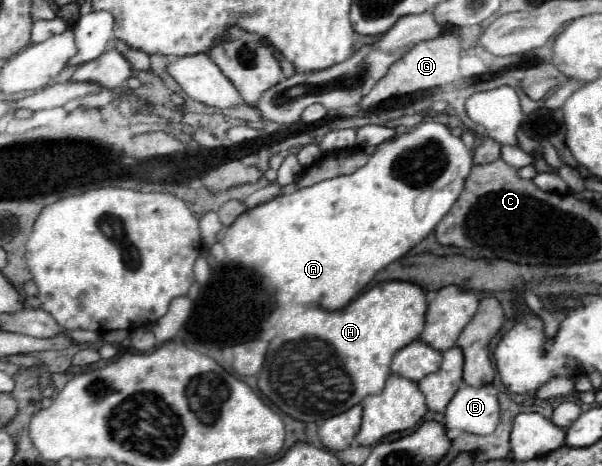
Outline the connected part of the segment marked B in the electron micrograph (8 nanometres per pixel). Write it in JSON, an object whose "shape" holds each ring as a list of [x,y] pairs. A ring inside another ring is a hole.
{"shape":[[[493,383],[481,387],[463,385],[445,411],[445,427],[461,429],[475,435],[489,435],[499,423],[499,399]]]}

